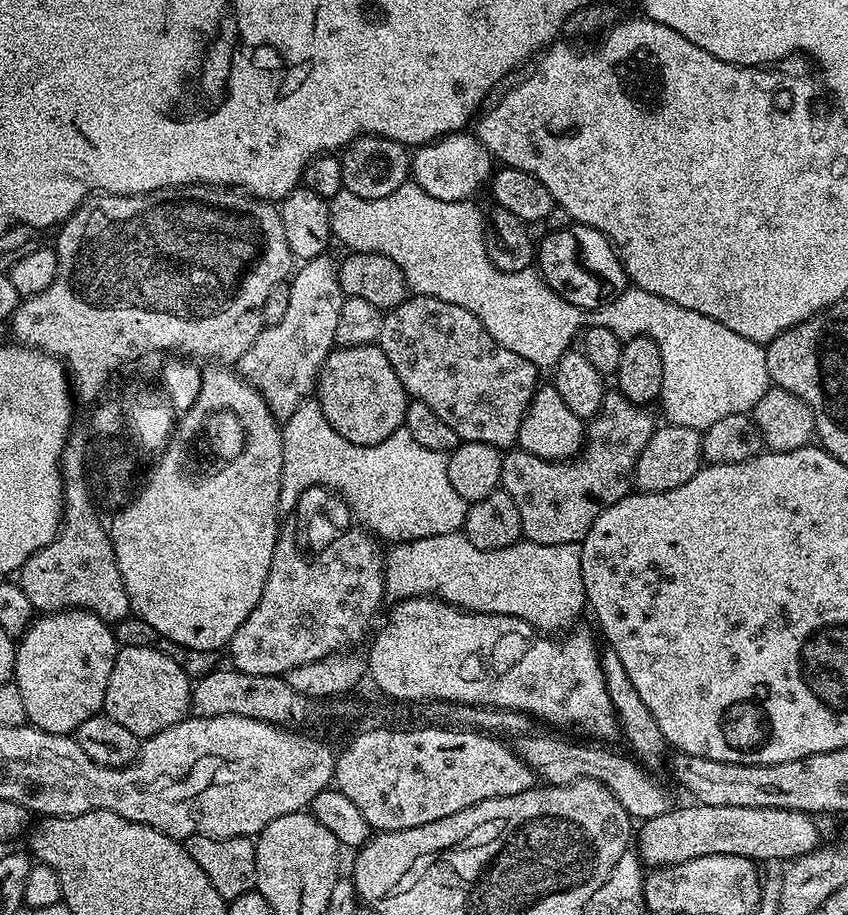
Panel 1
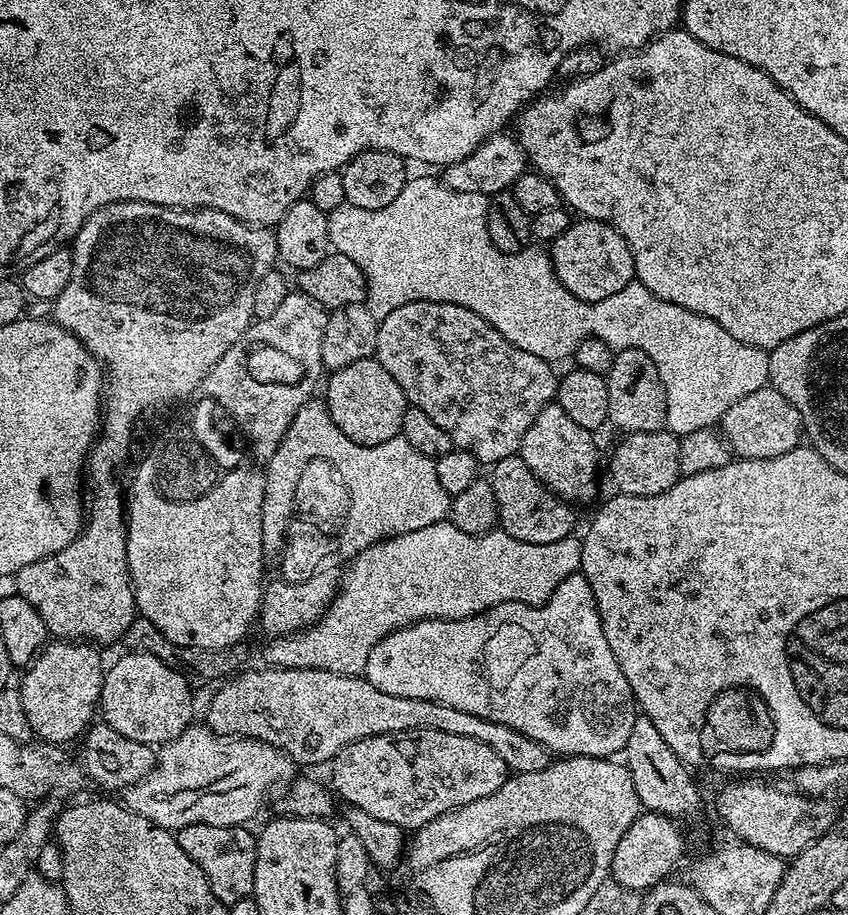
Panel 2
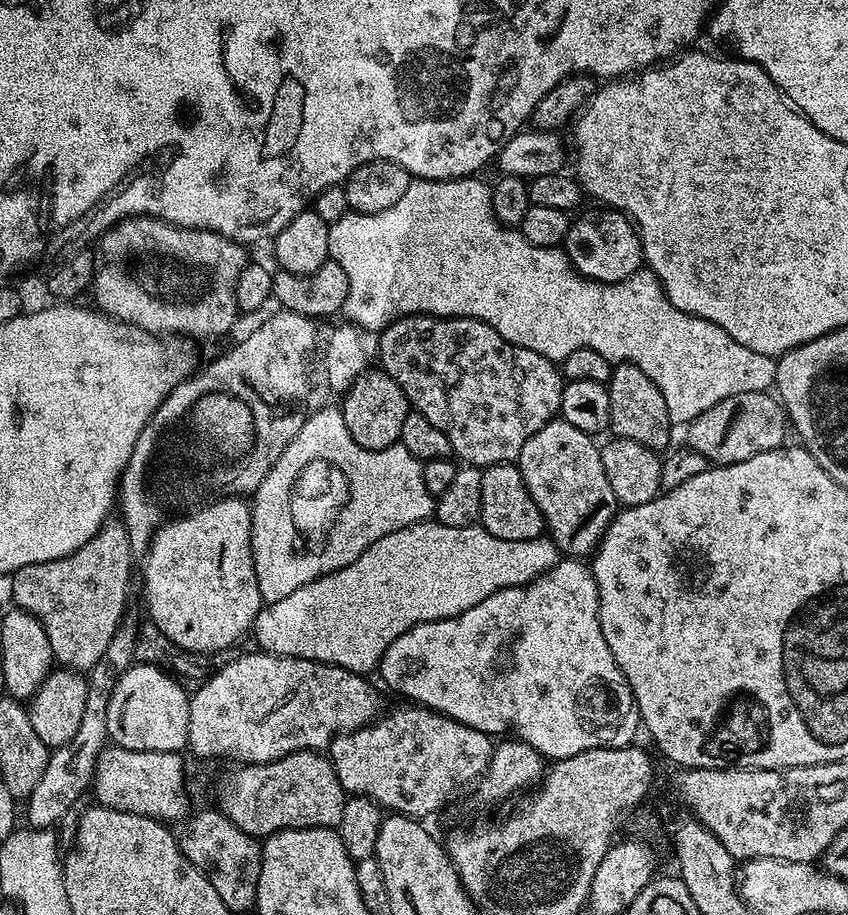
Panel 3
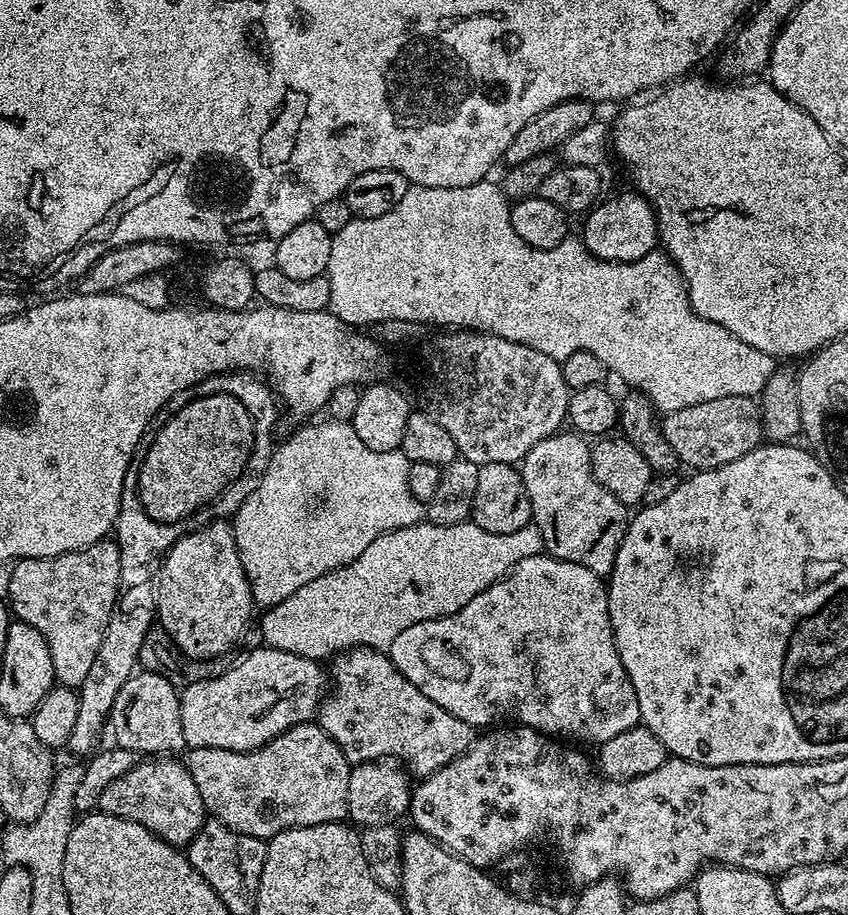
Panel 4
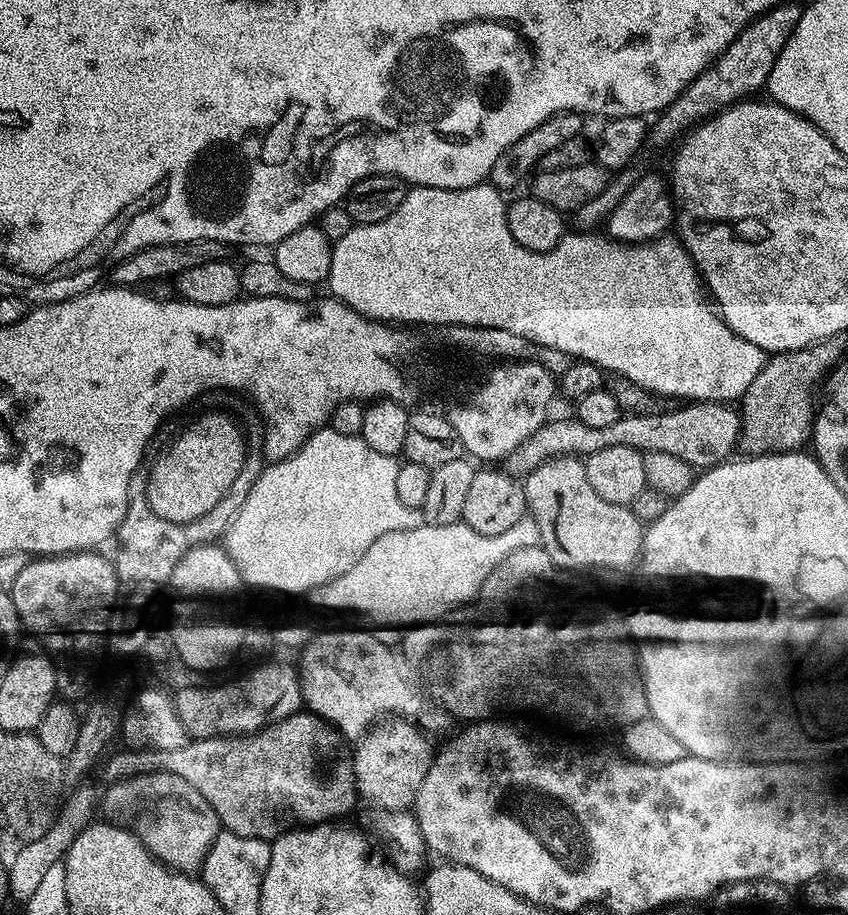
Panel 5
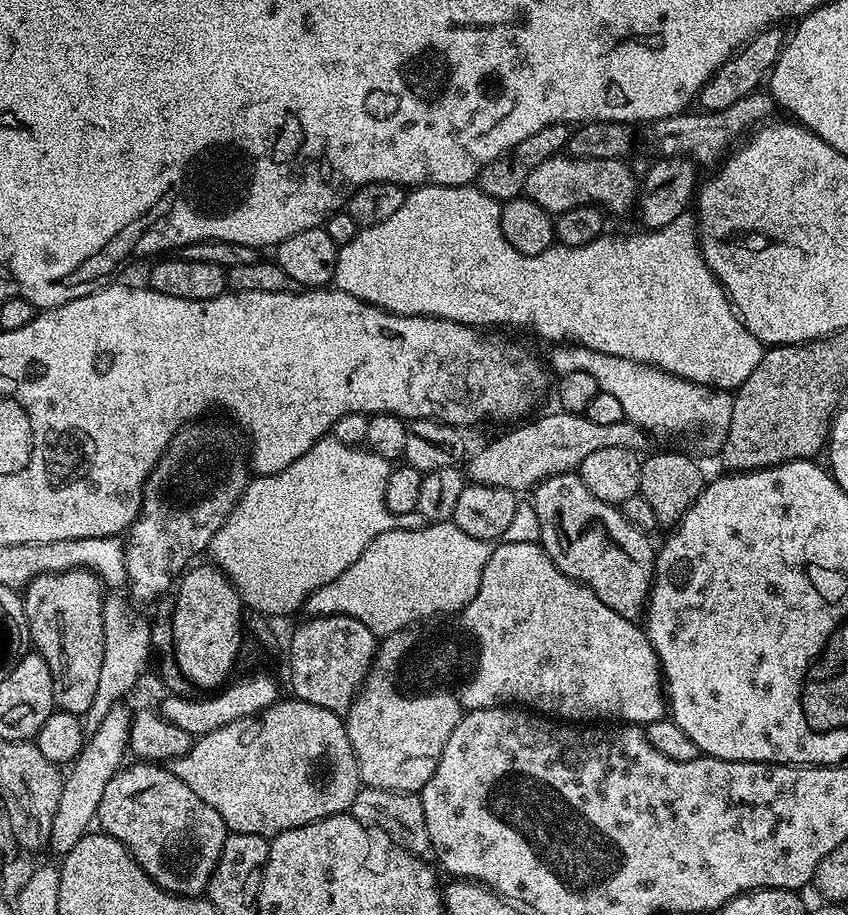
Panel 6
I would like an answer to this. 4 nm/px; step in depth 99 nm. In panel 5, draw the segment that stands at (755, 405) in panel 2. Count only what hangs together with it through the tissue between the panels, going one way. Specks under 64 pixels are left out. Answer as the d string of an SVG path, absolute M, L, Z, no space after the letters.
M684 402L673 412L652 412L649 416L628 416L622 414L618 422L602 429L586 426L586 422L575 418L569 420L549 419L533 436L510 453L507 467L516 474L533 472L542 462L555 456L579 456L586 458L606 446L630 446L639 452L661 452L674 454L693 469L707 470L715 464L722 464L733 455L732 452L742 440L742 416L728 402Z

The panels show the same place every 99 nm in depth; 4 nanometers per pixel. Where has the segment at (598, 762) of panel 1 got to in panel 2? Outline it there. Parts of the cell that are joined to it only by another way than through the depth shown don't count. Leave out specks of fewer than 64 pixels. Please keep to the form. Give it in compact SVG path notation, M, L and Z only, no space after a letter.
M267 666L268 668L260 668L257 672L241 671L239 674L233 675L231 678L225 679L224 684L212 696L212 701L208 704L208 720L207 727L217 732L219 736L238 736L249 740L260 740L264 744L269 744L280 751L285 752L291 760L297 765L300 764L324 764L327 765L338 754L338 750L342 750L346 746L350 746L359 740L370 740L373 738L384 738L389 734L398 732L409 732L417 728L418 730L442 730L442 734L459 734L462 738L474 738L478 742L482 742L486 746L490 746L490 750L494 750L494 754L498 754L498 758L502 758L502 762L506 762L509 773L515 774L534 774L534 770L542 770L550 763L550 753L548 749L543 748L538 742L534 742L534 738L526 738L526 734L522 734L518 730L510 730L510 726L502 726L498 722L490 722L486 718L478 718L478 714L466 714L466 710L454 710L454 706L442 706L438 702L430 702L422 698L398 698L394 694L386 694L382 690L378 690L378 686L374 686L363 675L343 676L337 672L327 672L321 668L277 668L275 666Z

